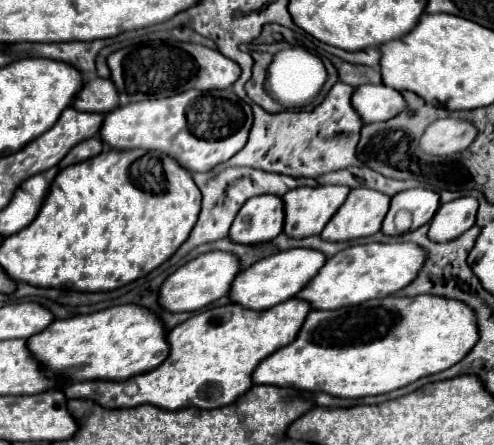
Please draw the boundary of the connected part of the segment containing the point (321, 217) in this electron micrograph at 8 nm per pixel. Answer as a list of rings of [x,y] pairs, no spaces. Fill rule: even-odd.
[[[318,185],[290,189],[284,201],[284,233],[288,237],[320,235],[330,217],[346,201],[350,189],[344,185]]]

